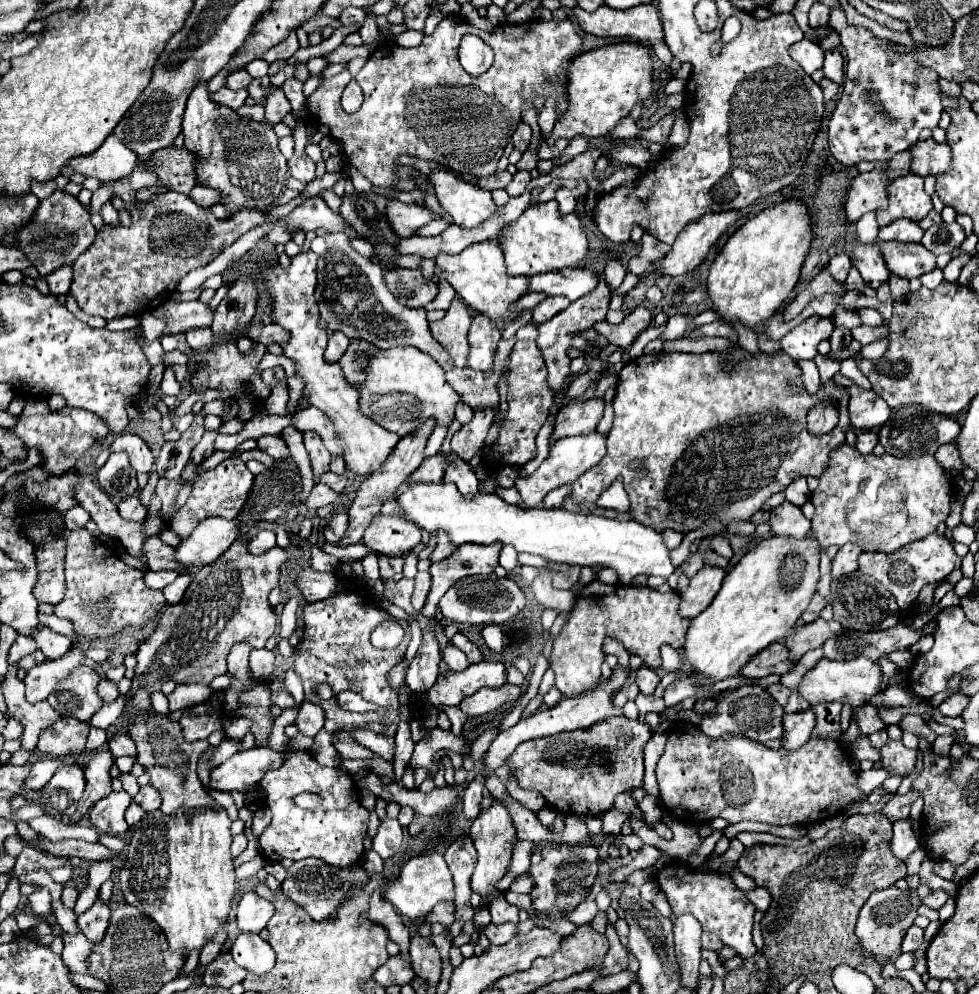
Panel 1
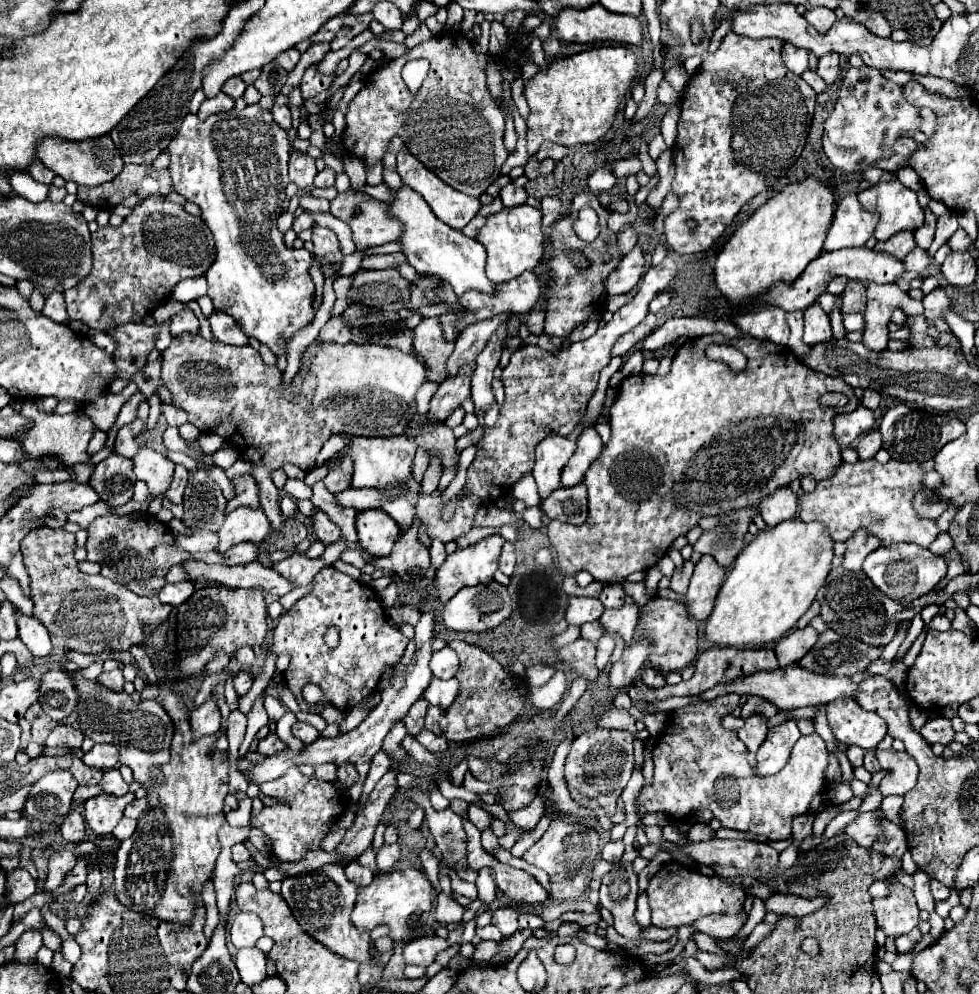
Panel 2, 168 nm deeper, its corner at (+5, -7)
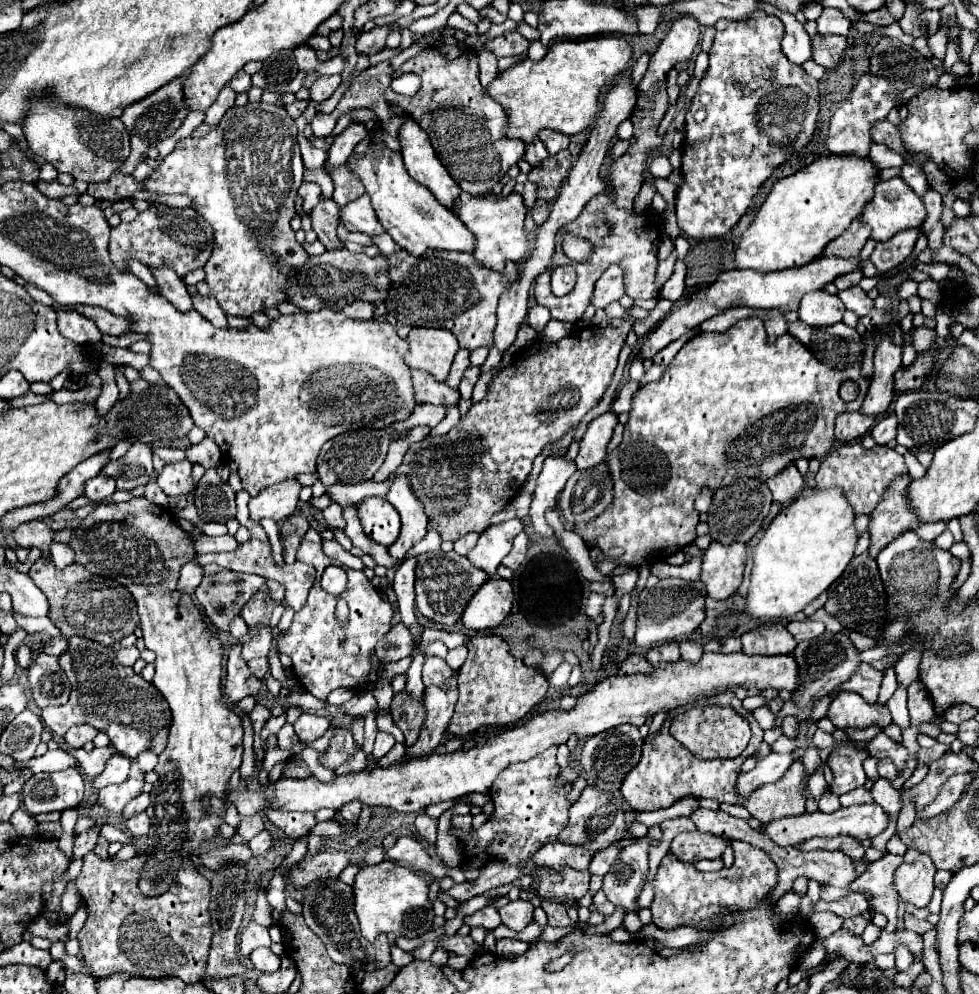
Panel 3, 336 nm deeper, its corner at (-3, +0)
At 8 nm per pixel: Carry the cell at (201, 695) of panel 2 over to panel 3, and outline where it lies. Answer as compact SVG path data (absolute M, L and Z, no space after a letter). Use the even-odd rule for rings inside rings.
M263 627L242 645L242 658L248 662L257 657L266 657L273 646L274 636L270 627Z

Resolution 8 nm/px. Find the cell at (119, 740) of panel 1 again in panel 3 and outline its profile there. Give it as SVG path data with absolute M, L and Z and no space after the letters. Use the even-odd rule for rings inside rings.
M61 744L63 750L67 750L69 754L73 754L77 758L77 762L81 764L85 776L99 776L99 772L103 772L105 768L105 762L109 760L111 756L111 750L105 746L105 748L95 748L93 752L85 752L85 750L71 750L67 744Z

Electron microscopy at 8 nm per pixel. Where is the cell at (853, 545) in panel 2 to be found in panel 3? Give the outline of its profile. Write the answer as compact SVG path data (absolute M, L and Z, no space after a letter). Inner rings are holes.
M909 474L897 476L891 482L891 486L887 488L887 492L883 494L881 504L873 510L871 524L869 524L869 532L871 532L869 554L871 556L877 556L879 550L883 550L899 534L911 530L911 526L919 526L921 524L917 520L917 516L909 510L909 502L903 496L903 492L909 486L909 482L911 482Z

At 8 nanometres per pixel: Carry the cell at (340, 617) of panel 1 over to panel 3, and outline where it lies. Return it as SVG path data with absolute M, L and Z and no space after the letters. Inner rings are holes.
M309 528L307 534L303 536L297 548L297 560L311 564L317 570L317 580L309 592L307 604L303 606L301 612L295 614L291 630L285 632L285 636L277 638L277 650L293 660L293 672L297 680L301 680L303 688L323 702L337 688L351 688L351 690L365 688L371 670L369 654L375 648L375 644L391 630L389 626L389 620L393 616L391 604L381 598L379 590L371 586L371 582L361 570L351 570L343 566L349 576L349 588L343 594L349 615L347 622L341 624L335 614L340 599L327 594L319 584L323 570L333 562L323 554L321 536L315 528Z

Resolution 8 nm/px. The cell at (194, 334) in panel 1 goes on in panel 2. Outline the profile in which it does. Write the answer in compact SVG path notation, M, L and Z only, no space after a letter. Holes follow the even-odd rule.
M181 311L171 319L171 335L177 337L183 333L199 333L199 319L191 311Z

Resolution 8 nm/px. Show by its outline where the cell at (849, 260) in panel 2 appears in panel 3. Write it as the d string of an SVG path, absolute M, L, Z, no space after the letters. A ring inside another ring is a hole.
M815 258L813 262L799 266L799 268L789 268L789 270L777 270L777 272L757 272L757 270L729 270L719 274L719 278L711 284L705 286L701 290L697 290L691 300L687 300L681 308L677 308L675 312L671 312L669 316L663 318L663 322L645 338L645 342L641 344L639 356L641 360L653 358L661 348L665 348L667 344L679 340L683 334L687 334L689 330L697 328L703 320L717 316L721 310L727 310L731 306L751 306L751 308L779 308L781 312L785 310L797 310L801 298L807 292L813 290L821 290L827 282L833 282L837 276L845 274L845 272L853 272L861 268L861 260L859 258Z

